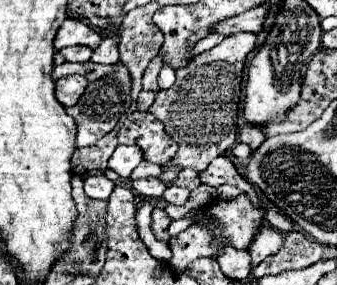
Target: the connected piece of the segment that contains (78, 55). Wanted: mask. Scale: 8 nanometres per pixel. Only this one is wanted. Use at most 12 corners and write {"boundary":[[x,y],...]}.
{"boundary":[[73,45],[61,49],[67,61],[87,63],[91,59],[91,47]]}

